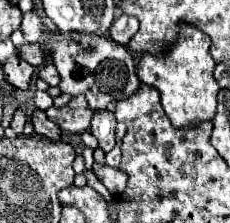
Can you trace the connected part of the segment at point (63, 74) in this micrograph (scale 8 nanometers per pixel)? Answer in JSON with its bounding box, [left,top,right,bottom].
[48,34,140,110]

